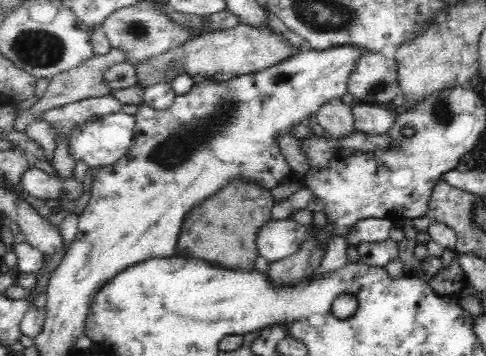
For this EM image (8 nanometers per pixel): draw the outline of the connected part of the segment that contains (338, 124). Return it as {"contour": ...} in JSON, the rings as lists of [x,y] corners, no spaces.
{"contour":[[[341,99],[325,103],[317,111],[315,120],[319,126],[323,127],[327,135],[337,140],[349,137],[356,130],[352,105],[344,105]]]}

